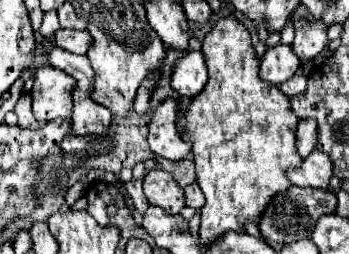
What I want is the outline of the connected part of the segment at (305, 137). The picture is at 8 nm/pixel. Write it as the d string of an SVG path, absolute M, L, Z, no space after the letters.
M299 121L297 127L297 153L305 159L317 145L315 121Z

